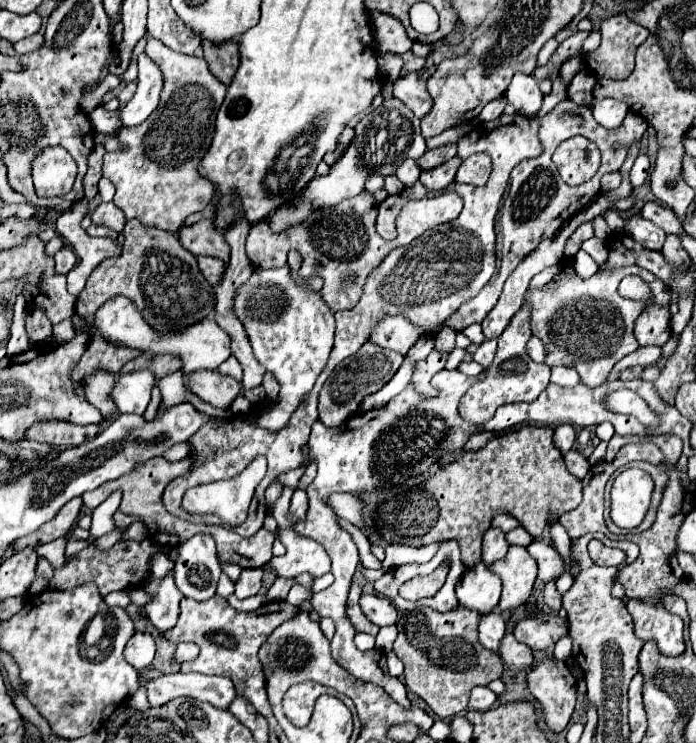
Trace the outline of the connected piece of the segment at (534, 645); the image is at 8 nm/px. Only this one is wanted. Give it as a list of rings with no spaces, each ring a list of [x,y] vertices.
[[[533,615],[527,619],[521,619],[513,635],[519,643],[529,645],[531,649],[547,649],[555,645],[563,635],[567,635],[567,621],[559,615]]]

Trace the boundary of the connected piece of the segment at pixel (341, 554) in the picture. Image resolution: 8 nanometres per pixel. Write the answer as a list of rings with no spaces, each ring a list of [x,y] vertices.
[[[439,371],[431,381],[431,385],[437,389],[437,395],[431,399],[419,401],[413,383],[409,383],[395,399],[391,399],[381,409],[357,413],[339,427],[325,427],[321,421],[315,421],[311,429],[309,463],[317,463],[317,477],[307,487],[307,519],[299,521],[295,525],[295,531],[301,537],[313,539],[323,545],[323,549],[331,557],[331,573],[335,575],[335,581],[329,589],[321,591],[321,595],[311,597],[311,605],[321,617],[329,617],[335,623],[335,635],[331,639],[333,659],[341,667],[345,667],[353,677],[381,685],[391,695],[391,699],[395,699],[401,707],[411,707],[407,699],[407,689],[403,683],[397,683],[397,679],[389,677],[385,667],[385,655],[376,648],[371,651],[359,651],[353,643],[357,631],[345,615],[345,601],[353,573],[359,565],[359,553],[351,535],[337,525],[337,515],[331,511],[331,507],[327,507],[327,497],[333,491],[373,491],[379,487],[401,483],[411,475],[429,475],[435,473],[451,457],[459,455],[463,451],[467,437],[475,433],[475,425],[461,419],[457,403],[465,389],[469,389],[469,385],[477,383],[481,377],[485,377],[485,371],[477,377],[467,377],[459,371]]]

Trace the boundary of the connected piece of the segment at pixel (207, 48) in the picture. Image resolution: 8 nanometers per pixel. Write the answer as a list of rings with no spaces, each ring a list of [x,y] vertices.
[[[235,39],[221,43],[221,45],[213,45],[211,41],[203,41],[203,51],[205,51],[205,61],[209,65],[209,71],[213,71],[213,75],[229,85],[229,81],[233,79],[233,71],[237,71],[239,65],[239,43]]]

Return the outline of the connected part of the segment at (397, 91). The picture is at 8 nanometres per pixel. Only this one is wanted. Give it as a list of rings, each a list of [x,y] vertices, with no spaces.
[[[415,71],[397,79],[393,85],[393,97],[403,101],[419,119],[423,119],[433,107],[433,99],[427,91],[429,75],[429,71]]]

